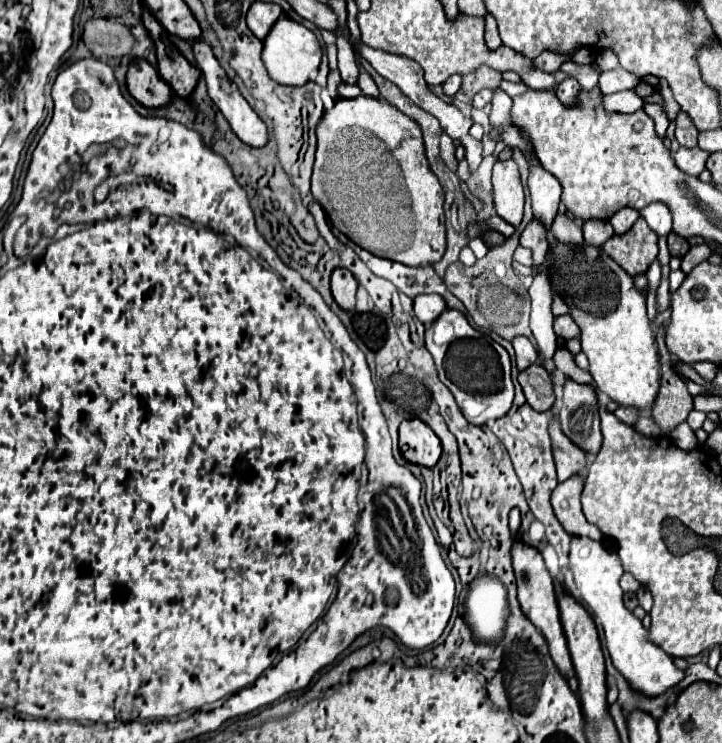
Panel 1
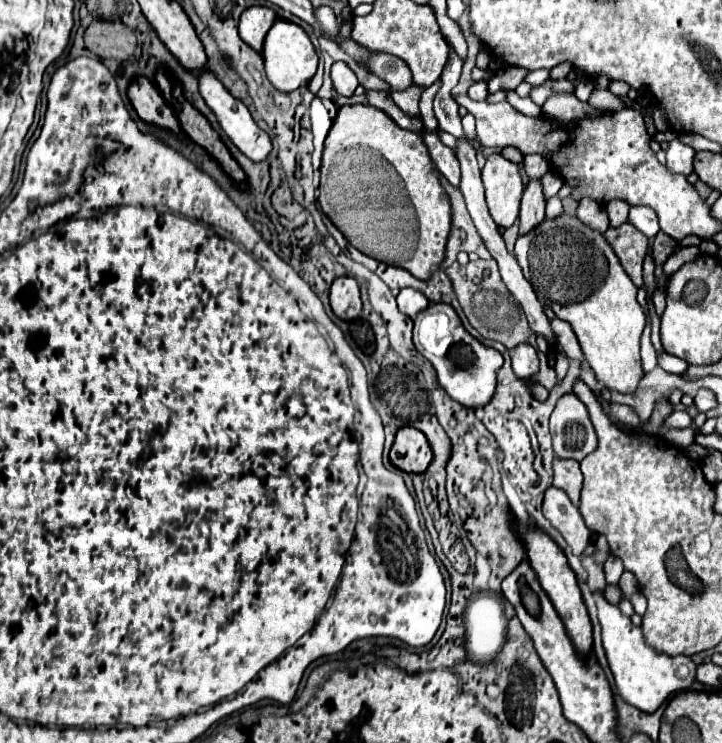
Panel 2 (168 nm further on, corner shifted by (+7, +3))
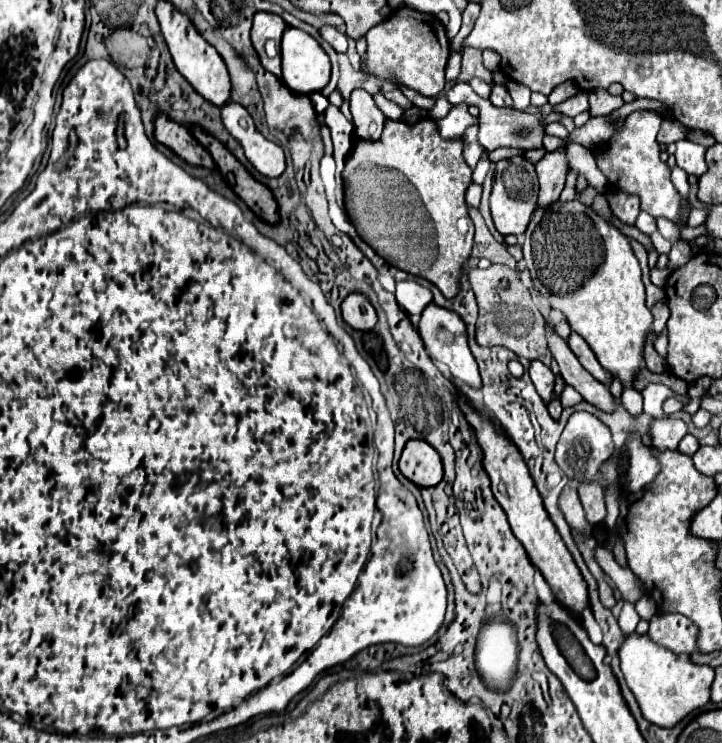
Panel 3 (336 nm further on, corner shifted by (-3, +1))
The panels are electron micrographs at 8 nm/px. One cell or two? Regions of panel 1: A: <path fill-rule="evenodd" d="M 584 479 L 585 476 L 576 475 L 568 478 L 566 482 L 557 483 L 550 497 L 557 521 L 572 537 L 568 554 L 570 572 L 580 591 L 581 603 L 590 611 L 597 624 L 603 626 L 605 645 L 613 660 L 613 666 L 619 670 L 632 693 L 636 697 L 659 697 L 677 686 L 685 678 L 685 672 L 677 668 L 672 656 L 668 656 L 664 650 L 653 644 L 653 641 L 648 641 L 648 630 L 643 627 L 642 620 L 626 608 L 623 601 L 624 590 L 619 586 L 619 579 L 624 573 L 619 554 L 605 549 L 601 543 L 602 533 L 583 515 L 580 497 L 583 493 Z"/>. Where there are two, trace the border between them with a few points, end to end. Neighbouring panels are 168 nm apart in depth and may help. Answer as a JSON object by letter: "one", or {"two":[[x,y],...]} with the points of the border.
{"A":{"two":[[572,537],[574,535],[589,537],[600,542]]}}

